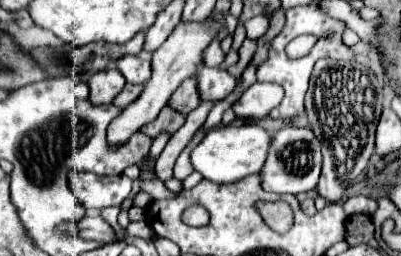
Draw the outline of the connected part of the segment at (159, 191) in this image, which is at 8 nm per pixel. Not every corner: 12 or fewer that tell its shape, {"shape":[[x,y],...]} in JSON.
{"shape":[[160,179],[140,181],[140,191],[154,199],[172,197]]}

